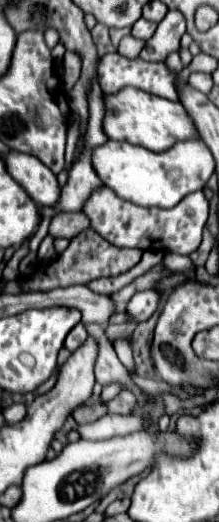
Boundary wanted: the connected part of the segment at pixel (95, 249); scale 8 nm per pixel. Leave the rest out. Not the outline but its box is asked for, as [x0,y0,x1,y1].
[19,228,143,292]

